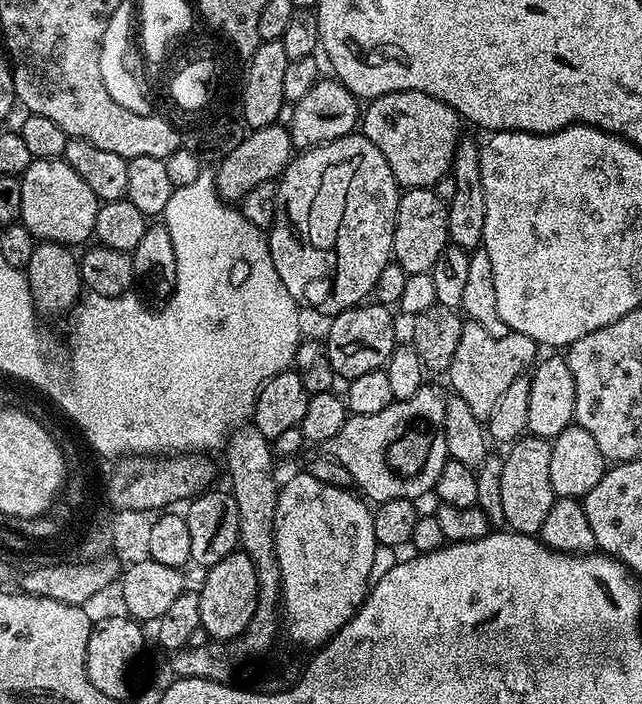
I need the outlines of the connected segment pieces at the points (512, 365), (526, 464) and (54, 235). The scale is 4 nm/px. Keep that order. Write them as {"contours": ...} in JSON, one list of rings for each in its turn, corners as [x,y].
{"contours":[[[[468,320],[462,326],[462,338],[458,340],[458,350],[454,350],[454,362],[450,362],[446,379],[452,383],[451,391],[460,396],[476,416],[486,418],[510,384],[537,363],[536,351],[538,345],[529,336],[509,331],[505,336],[495,336],[478,326],[478,322]]],[[[525,434],[507,449],[508,456],[503,457],[502,514],[511,531],[536,536],[542,522],[546,522],[546,514],[550,514],[550,506],[558,498],[550,486],[551,449],[551,443],[541,436]]],[[[63,158],[59,160],[33,159],[31,166],[20,177],[22,186],[22,210],[20,211],[19,223],[30,230],[37,241],[49,240],[55,244],[87,245],[93,239],[96,223],[98,222],[98,210],[101,201],[82,182],[82,178]]]]}

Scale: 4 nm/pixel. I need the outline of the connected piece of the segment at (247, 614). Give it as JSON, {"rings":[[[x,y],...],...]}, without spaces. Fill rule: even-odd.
{"rings":[[[242,550],[231,552],[222,562],[218,562],[214,567],[207,569],[203,573],[204,585],[198,588],[200,593],[200,626],[206,633],[209,632],[211,639],[216,642],[227,642],[235,640],[250,626],[260,602],[258,594],[258,574],[254,562]]]}

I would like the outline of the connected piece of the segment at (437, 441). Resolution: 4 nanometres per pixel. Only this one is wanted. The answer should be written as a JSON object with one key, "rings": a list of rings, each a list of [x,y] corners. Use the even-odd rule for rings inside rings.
{"rings":[[[425,386],[414,394],[414,398],[393,400],[386,410],[378,410],[378,414],[349,415],[342,430],[328,441],[326,452],[346,466],[352,484],[369,501],[376,500],[377,505],[391,500],[416,502],[419,496],[435,489],[443,467],[450,459],[444,430],[446,417],[448,402],[445,393]]]}

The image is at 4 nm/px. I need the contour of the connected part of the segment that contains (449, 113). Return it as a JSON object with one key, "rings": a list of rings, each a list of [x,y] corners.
{"rings":[[[402,90],[404,96],[396,96],[393,92],[385,96],[378,96],[363,109],[362,120],[368,123],[368,130],[363,133],[364,137],[378,150],[382,150],[382,158],[390,166],[397,185],[401,189],[409,188],[432,188],[440,179],[449,175],[456,143],[462,139],[460,132],[461,117],[448,104],[443,104],[438,98],[430,94],[422,94],[414,90]]]}

